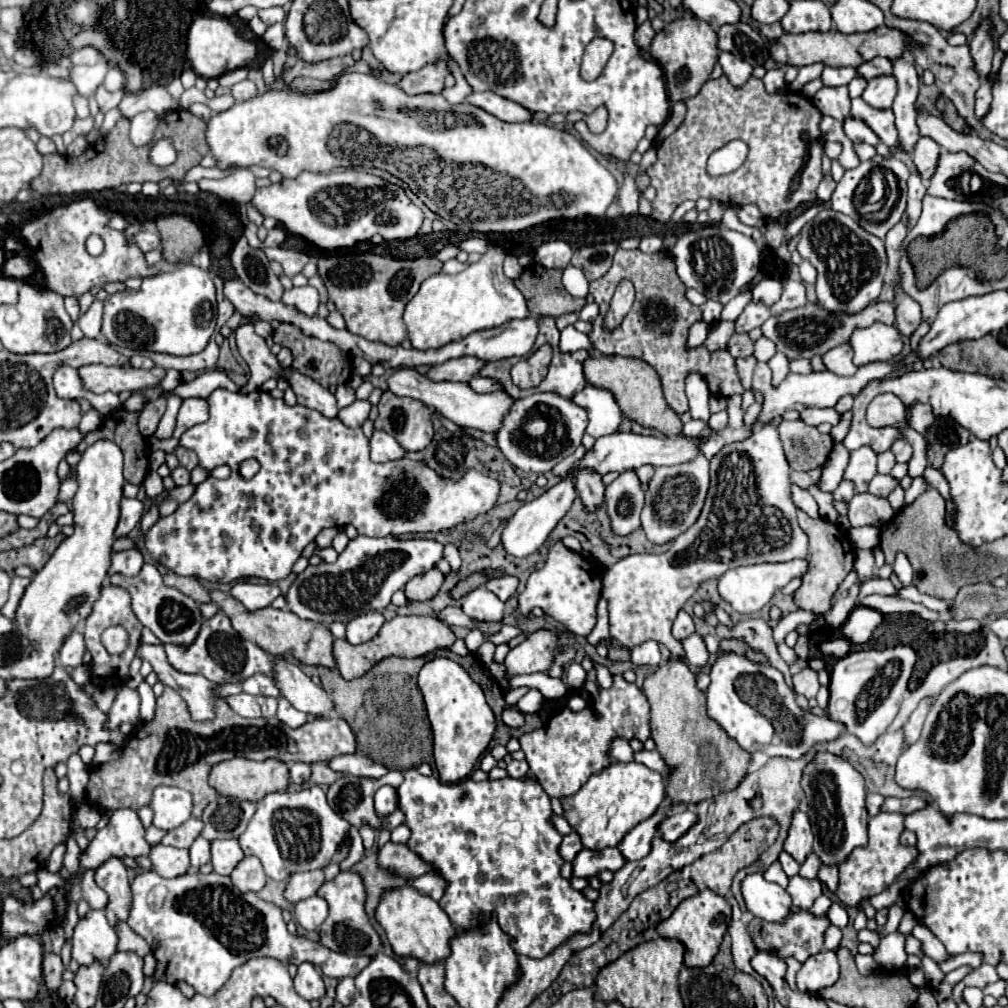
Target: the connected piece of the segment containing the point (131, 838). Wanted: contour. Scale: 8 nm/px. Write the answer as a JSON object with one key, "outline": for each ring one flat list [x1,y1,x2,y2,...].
{"outline":[[117,809,111,813,109,823,97,831,95,839,89,843,89,849,81,853,81,869,79,881,85,869,97,869,111,855,115,857,139,857,147,855,151,845,145,841,145,829,137,811,133,809]]}

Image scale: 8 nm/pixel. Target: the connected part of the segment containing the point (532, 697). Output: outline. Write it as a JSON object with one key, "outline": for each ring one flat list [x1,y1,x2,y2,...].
{"outline":[[529,689,517,703,517,709,521,713,537,713,541,709,541,703,543,703,543,695,539,689]]}

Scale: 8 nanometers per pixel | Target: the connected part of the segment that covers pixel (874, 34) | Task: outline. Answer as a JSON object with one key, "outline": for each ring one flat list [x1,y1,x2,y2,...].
{"outline":[[883,25,879,29,873,29,867,33,853,33,853,35,845,35,839,31,801,33,801,35,783,33,779,37,779,41,773,43,771,55,781,65,805,67,805,65,813,65,813,63,823,63,827,67,855,67,857,69,857,65,863,65,865,61,871,61,873,57,885,57,889,61,895,61,911,47,913,47,913,41,909,41,909,37,905,37,905,33]]}

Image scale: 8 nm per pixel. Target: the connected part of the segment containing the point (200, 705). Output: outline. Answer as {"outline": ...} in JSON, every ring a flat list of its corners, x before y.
{"outline":[[139,643,137,655,143,661,149,661,153,665,153,671,157,673,157,677,163,685,169,685,173,689,177,687,181,697,187,701,189,711,191,711,195,721,207,721,207,719,215,717,215,713,213,713,213,697,215,697,213,689,215,689,215,685,211,681,207,681,201,675,187,675,187,673,175,671,165,657,163,645]]}

